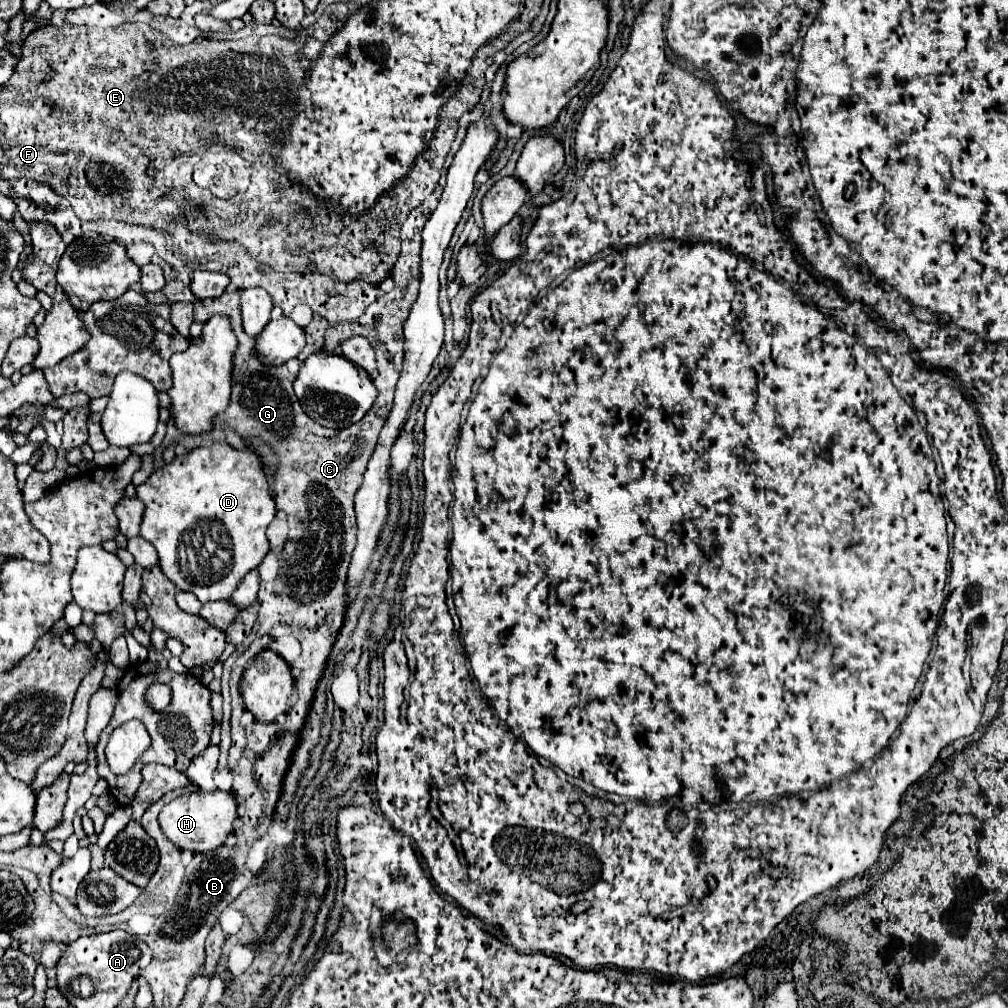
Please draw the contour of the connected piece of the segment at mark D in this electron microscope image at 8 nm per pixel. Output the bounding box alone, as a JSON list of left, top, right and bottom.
[137,443,277,603]

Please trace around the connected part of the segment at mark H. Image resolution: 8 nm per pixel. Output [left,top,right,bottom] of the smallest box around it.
[159,791,237,853]

